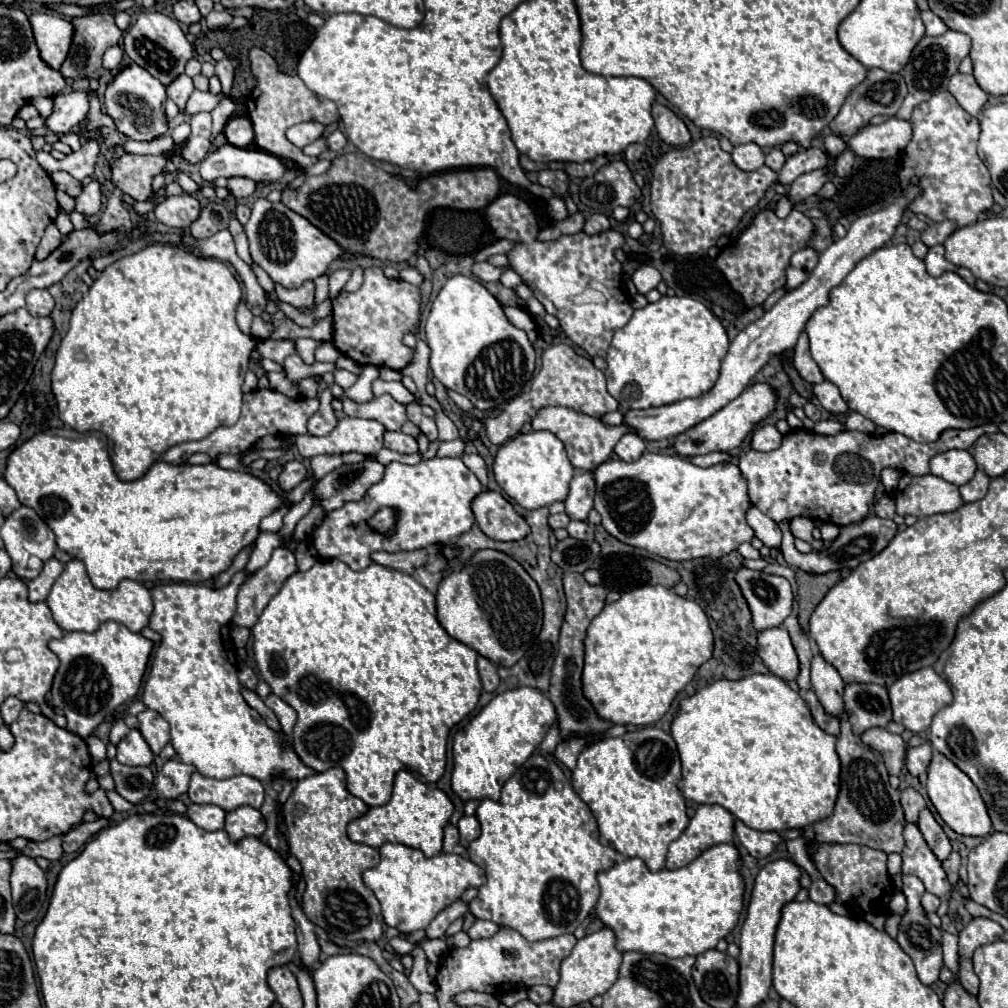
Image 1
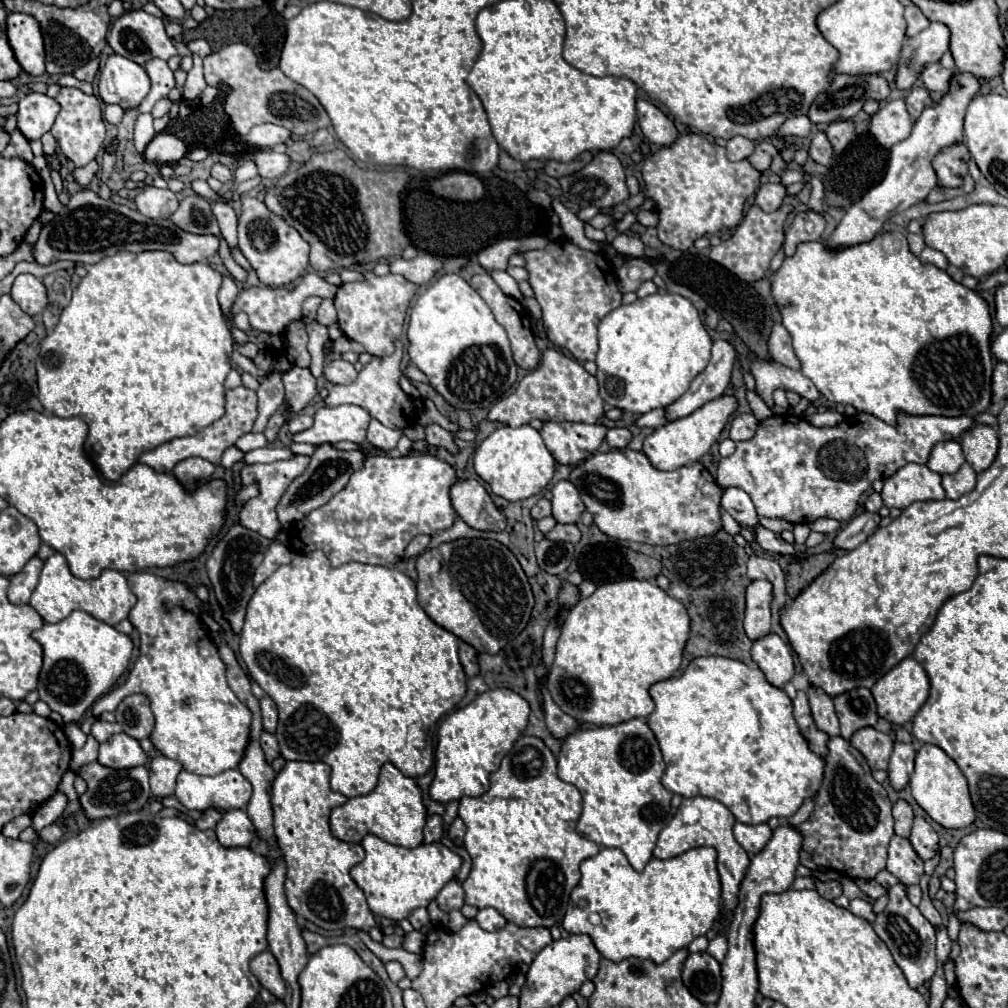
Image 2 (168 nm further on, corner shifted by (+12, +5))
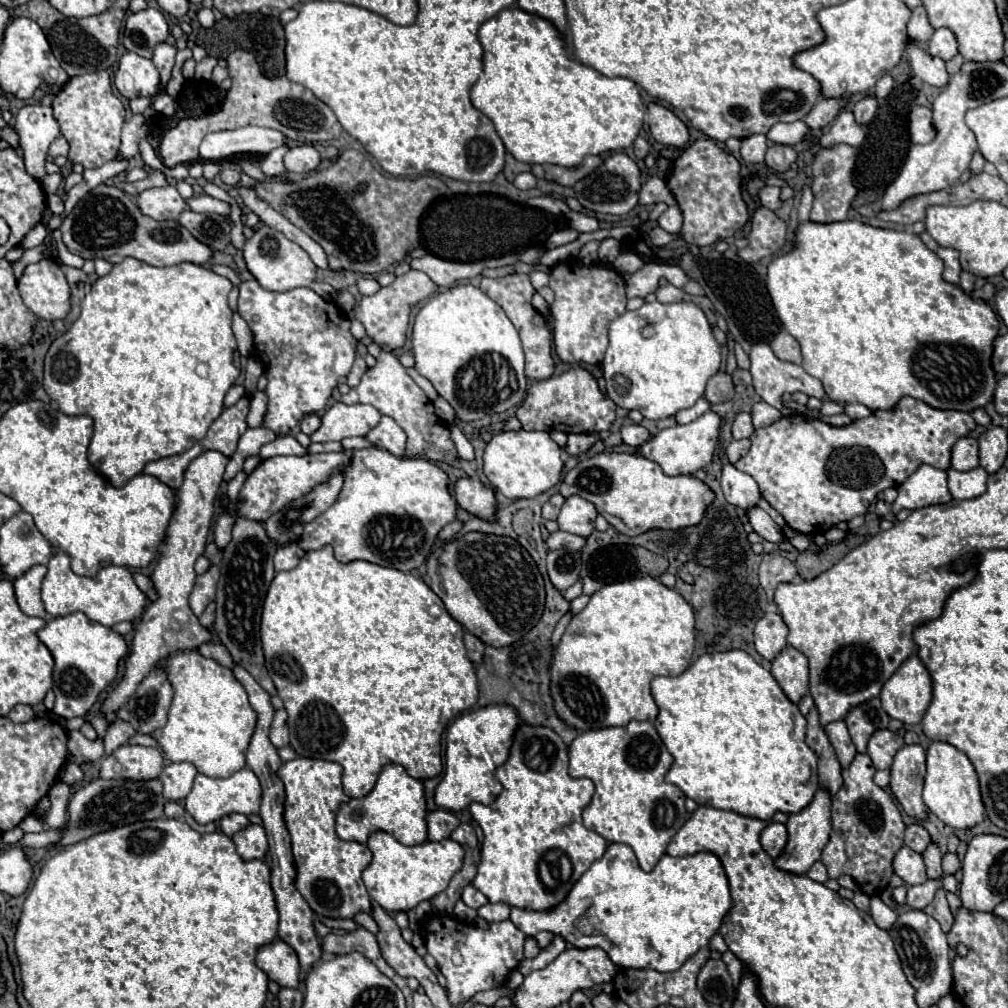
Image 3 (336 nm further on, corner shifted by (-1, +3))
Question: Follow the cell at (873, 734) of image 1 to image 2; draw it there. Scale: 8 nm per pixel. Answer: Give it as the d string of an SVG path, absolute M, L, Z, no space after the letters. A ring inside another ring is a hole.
M862 727L852 735L850 743L868 759L872 769L888 769L894 745L890 735L880 733L874 727Z

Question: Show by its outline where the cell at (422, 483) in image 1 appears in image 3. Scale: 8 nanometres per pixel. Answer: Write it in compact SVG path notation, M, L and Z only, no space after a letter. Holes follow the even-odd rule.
M367 447L353 451L351 465L345 473L343 489L337 501L323 515L315 517L311 523L305 525L305 531L297 543L305 551L331 545L335 551L335 559L341 563L363 559L399 571L413 571L425 563L425 559L433 549L437 533L453 519L455 519L455 499L449 493L445 471L441 471L435 463L423 457L403 459L391 455L385 449Z

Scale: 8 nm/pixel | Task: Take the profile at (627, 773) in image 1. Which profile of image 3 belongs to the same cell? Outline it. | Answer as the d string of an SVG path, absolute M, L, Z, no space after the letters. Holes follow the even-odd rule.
M647 721L583 731L569 745L569 775L587 777L595 783L595 795L583 809L583 825L597 831L609 843L629 845L643 871L655 867L659 857L665 855L671 837L687 819L683 791L665 781L671 763L673 757L653 723Z

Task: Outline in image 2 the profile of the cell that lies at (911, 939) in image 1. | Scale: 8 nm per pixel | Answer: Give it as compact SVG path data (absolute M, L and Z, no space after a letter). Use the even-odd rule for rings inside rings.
M898 883L898 885L890 887L888 897L890 897L890 901L888 901L886 909L874 921L874 931L888 945L888 949L892 951L894 961L900 965L900 969L904 971L904 975L908 979L908 985L916 989L924 981L932 979L932 975L936 971L936 955L934 955L936 937L934 937L934 929L932 929L930 921L918 911L918 907L914 907L910 903L904 883Z

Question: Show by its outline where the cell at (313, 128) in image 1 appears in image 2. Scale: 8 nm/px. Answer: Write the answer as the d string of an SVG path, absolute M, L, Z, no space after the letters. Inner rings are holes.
M266 123L266 125L256 125L246 137L240 137L244 143L252 145L252 147L258 147L258 149L266 149L266 147L274 147L278 143L284 143L292 137L292 133L286 129L286 127L280 127L280 125L272 125L272 123Z

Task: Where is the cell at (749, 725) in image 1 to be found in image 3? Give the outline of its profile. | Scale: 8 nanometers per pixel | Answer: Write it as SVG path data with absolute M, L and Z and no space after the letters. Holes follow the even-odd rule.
M741 649L705 653L681 675L655 677L651 693L655 693L653 699L659 707L655 729L673 755L673 765L665 779L675 783L685 797L691 797L697 805L727 809L763 821L769 821L777 811L799 813L811 803L819 785L811 779L817 755L805 743L807 721L797 705L787 699L775 677L751 655Z

